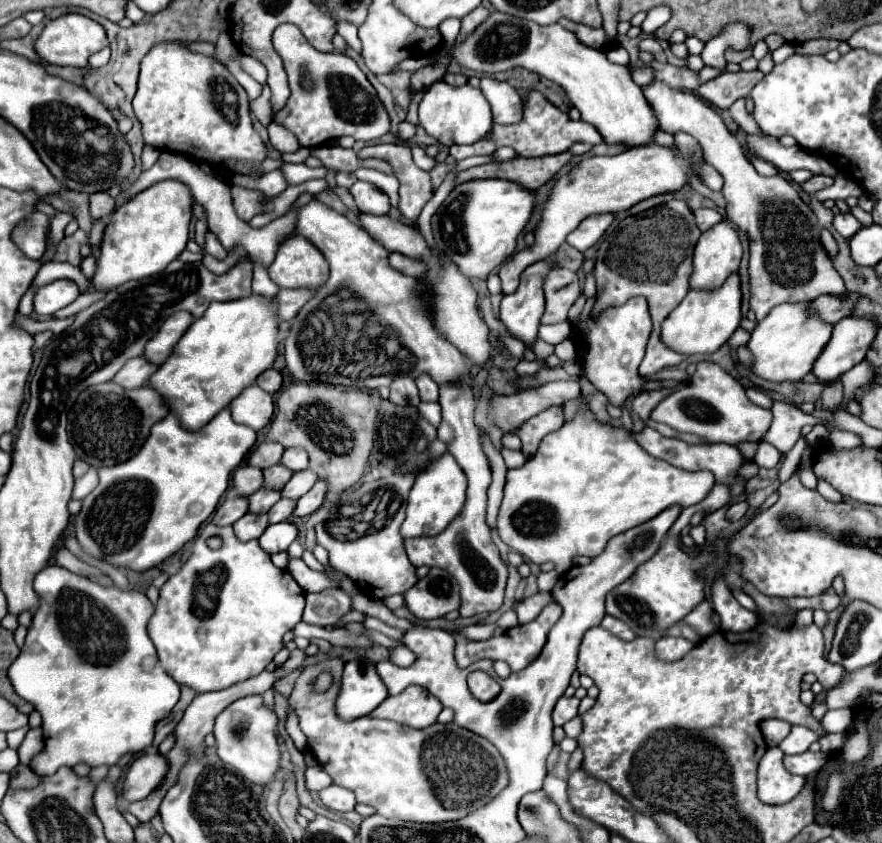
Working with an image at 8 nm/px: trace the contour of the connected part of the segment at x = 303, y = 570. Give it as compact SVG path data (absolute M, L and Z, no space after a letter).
M289 557L287 571L295 577L295 581L301 585L301 589L303 589L305 593L315 593L315 591L323 591L323 589L327 589L327 587L335 587L335 583L331 583L323 573L311 571L301 559Z

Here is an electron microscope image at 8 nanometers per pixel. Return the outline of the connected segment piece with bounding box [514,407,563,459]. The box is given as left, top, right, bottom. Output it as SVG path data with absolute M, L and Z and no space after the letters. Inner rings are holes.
M549 407L543 413L531 417L521 429L514 431L516 435L519 435L523 439L523 455L529 459L537 451L539 441L547 433L559 429L561 425L563 425L563 417L561 417L559 409L555 409L555 407Z

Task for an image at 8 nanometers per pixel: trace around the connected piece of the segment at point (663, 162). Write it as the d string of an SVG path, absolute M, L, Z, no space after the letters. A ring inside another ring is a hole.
M643 145L643 147L629 147L619 155L613 157L589 157L577 163L567 175L559 177L545 201L545 207L541 211L541 219L535 227L535 243L531 247L525 247L523 251L517 251L511 259L507 259L499 267L499 279L503 285L503 293L513 293L519 285L519 275L535 261L541 261L555 253L563 243L565 237L577 229L577 225L597 213L619 213L635 203L653 197L657 193L665 191L679 191L683 185L687 185L687 171L693 171L711 191L721 191L723 177L707 163L701 165L697 171L691 161L679 153L679 149L669 149L661 145Z

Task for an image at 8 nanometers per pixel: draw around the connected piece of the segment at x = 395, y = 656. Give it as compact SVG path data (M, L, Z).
M407 645L391 647L389 655L391 655L391 663L395 663L399 667L407 667L407 665L411 665L415 661L415 655L413 655L413 651Z

